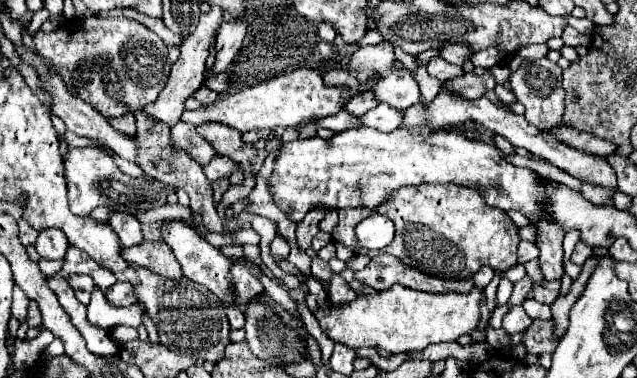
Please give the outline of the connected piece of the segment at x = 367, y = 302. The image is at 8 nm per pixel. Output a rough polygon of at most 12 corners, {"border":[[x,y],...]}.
{"border":[[393,284],[317,306],[333,342],[415,352],[455,342],[481,318],[481,294]]}

